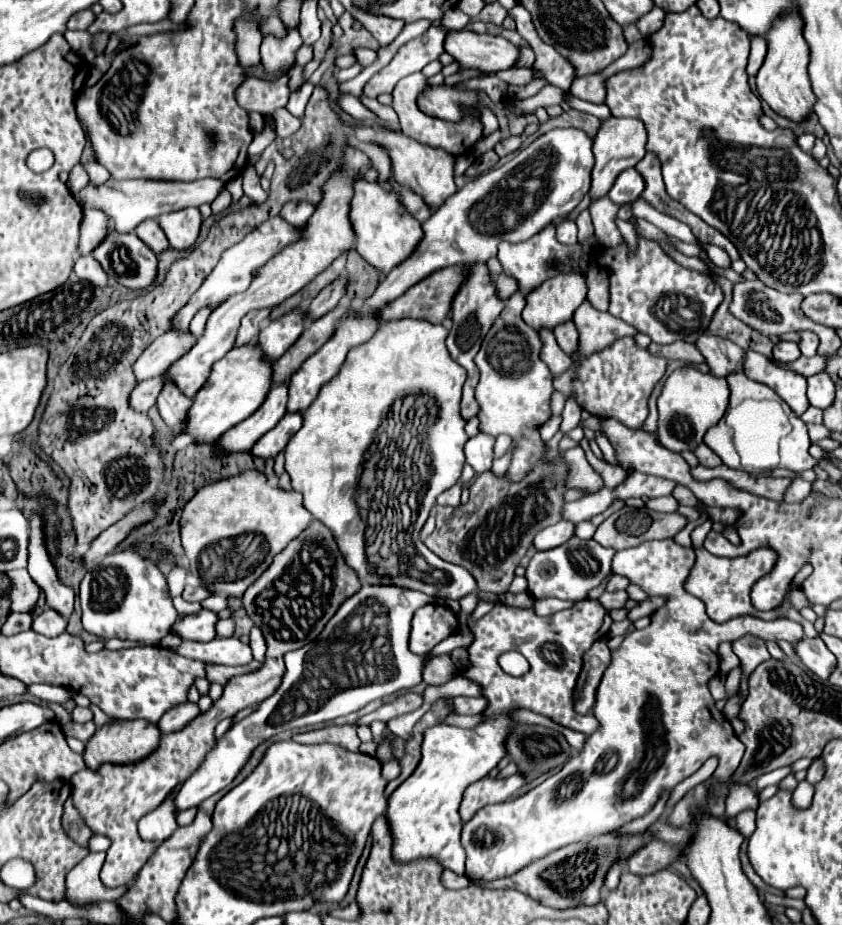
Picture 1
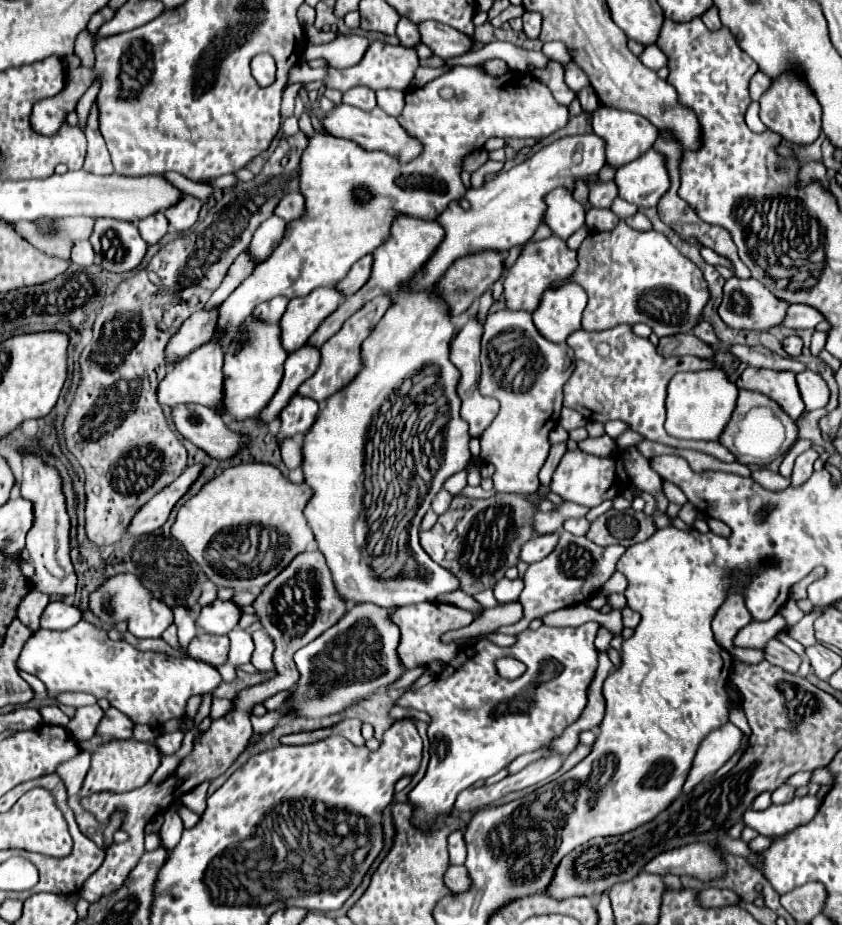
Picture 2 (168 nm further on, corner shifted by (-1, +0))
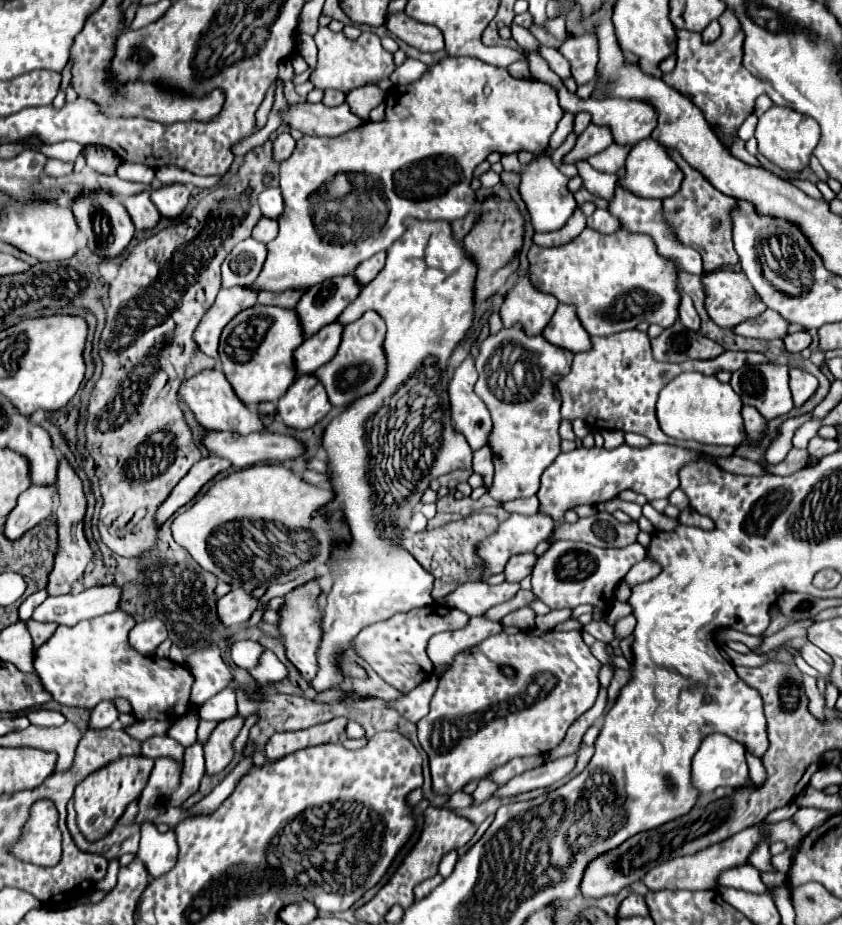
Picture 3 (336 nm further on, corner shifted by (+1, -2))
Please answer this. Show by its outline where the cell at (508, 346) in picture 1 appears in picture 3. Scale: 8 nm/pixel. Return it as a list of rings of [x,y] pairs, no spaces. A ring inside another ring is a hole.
[[[520,323],[512,327],[502,327],[496,335],[488,335],[480,343],[480,353],[476,357],[476,369],[478,369],[478,381],[474,387],[474,393],[486,403],[488,411],[492,413],[494,429],[488,437],[488,445],[492,449],[492,463],[494,463],[494,481],[488,489],[488,493],[504,503],[512,499],[524,499],[538,493],[540,478],[544,469],[558,457],[560,453],[560,393],[556,389],[556,383],[560,377],[568,375],[572,367],[572,357],[568,351],[544,341],[540,335],[528,335]],[[516,361],[524,363],[524,377],[516,383],[512,375],[512,367]]]

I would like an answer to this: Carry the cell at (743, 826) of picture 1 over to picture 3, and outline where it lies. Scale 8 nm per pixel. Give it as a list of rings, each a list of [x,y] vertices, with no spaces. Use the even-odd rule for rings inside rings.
[[[762,841],[762,843],[758,843],[758,845],[754,847],[754,851],[750,853],[748,863],[754,865],[758,871],[774,871],[772,865],[770,865],[770,857],[772,857],[772,855],[770,855],[770,851],[768,851],[768,843]]]

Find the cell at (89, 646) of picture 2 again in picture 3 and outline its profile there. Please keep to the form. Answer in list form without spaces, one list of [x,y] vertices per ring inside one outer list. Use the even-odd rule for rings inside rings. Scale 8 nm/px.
[[[114,611],[114,613],[106,613],[102,617],[82,621],[76,627],[58,627],[54,631],[54,635],[36,649],[36,655],[34,655],[34,669],[36,669],[44,689],[52,695],[52,699],[58,701],[60,705],[92,709],[96,703],[100,703],[104,699],[122,697],[122,699],[130,701],[132,713],[136,719],[172,721],[172,719],[182,717],[190,705],[190,689],[194,683],[194,675],[186,667],[182,667],[170,659],[146,657],[146,655],[140,655],[138,651],[134,651],[132,645],[128,643],[128,633],[134,627],[134,623],[136,621],[130,615],[126,615],[122,611]]]

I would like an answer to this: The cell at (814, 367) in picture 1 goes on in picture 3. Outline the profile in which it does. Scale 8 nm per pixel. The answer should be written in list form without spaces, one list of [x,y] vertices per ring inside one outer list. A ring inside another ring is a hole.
[[[630,329],[608,337],[590,337],[592,347],[574,355],[572,371],[558,381],[558,391],[562,395],[562,417],[564,419],[584,419],[596,429],[622,429],[648,437],[652,443],[674,443],[684,449],[698,453],[708,453],[714,457],[734,455],[732,447],[700,445],[692,441],[676,441],[662,433],[656,419],[656,401],[660,389],[670,383],[676,375],[684,371],[700,371],[704,375],[716,375],[720,371],[734,373],[744,365],[770,363],[764,353],[756,351],[724,351],[716,359],[708,361],[684,361],[684,363],[660,363],[652,357],[650,339],[646,333]]]

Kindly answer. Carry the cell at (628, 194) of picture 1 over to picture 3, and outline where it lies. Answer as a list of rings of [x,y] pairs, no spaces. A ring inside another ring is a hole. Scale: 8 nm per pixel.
[[[644,139],[644,143],[636,143],[636,147],[630,149],[630,155],[626,159],[626,173],[624,177],[618,179],[618,185],[622,189],[646,199],[670,197],[680,189],[680,183],[682,183],[682,171],[668,157],[666,147],[654,139]]]

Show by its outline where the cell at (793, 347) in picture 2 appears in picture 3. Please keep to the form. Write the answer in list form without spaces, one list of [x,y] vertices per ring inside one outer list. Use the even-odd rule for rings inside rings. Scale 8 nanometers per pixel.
[[[806,331],[786,335],[786,337],[784,337],[784,345],[786,345],[786,351],[790,351],[790,353],[800,353],[802,349],[806,349],[806,347],[810,345],[810,335],[808,335]]]

